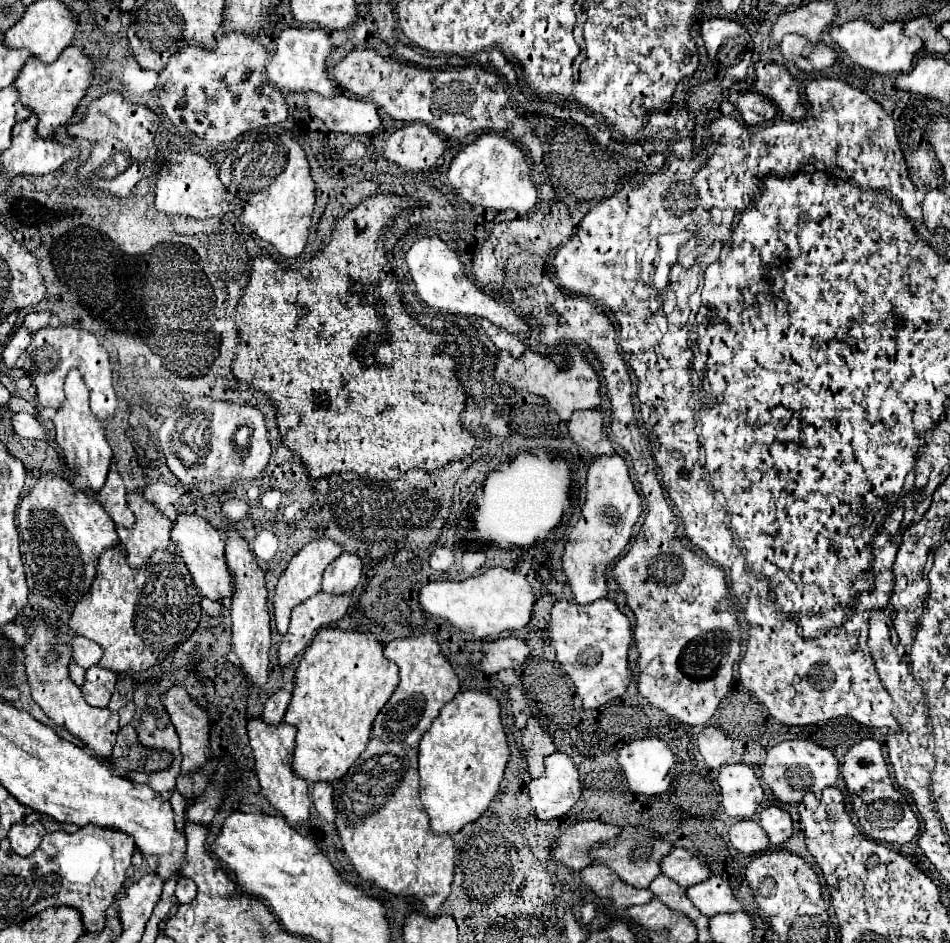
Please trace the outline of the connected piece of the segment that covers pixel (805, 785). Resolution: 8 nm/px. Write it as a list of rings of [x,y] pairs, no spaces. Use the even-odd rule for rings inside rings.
[[[790,740],[790,742],[780,742],[774,748],[768,750],[766,762],[762,766],[762,776],[760,776],[764,788],[770,788],[772,794],[780,802],[800,802],[806,792],[814,792],[816,796],[822,796],[822,790],[828,786],[834,786],[838,780],[838,760],[834,754],[808,740]]]

